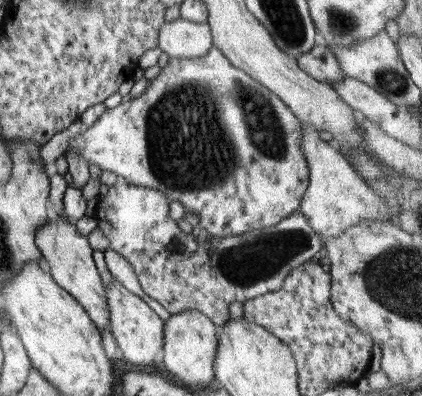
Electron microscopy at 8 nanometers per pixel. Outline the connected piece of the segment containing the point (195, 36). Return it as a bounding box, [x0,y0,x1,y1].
[158,17,213,58]

